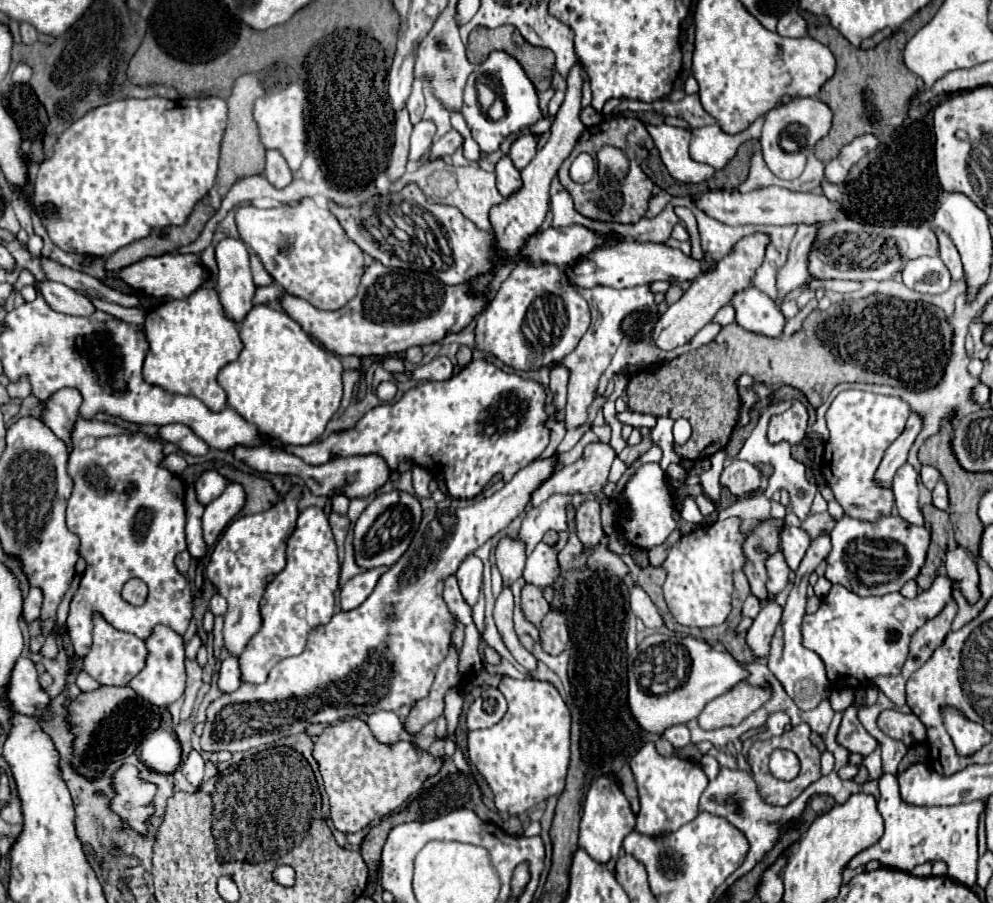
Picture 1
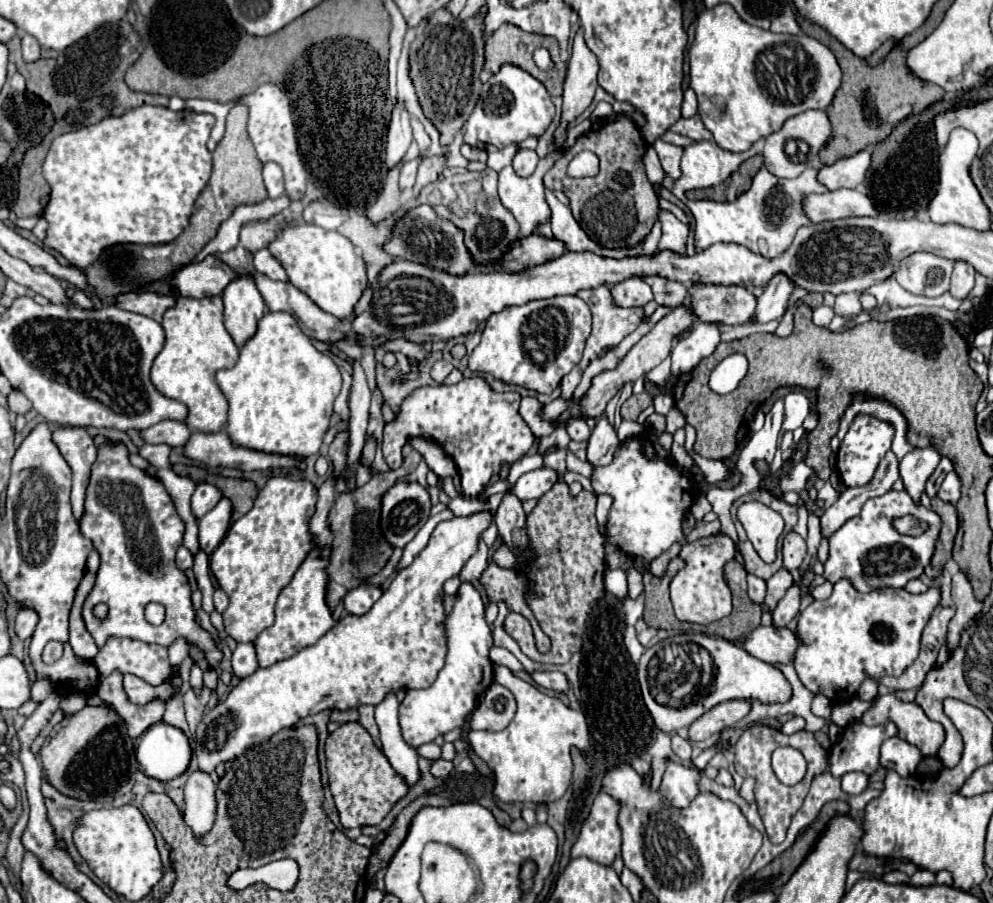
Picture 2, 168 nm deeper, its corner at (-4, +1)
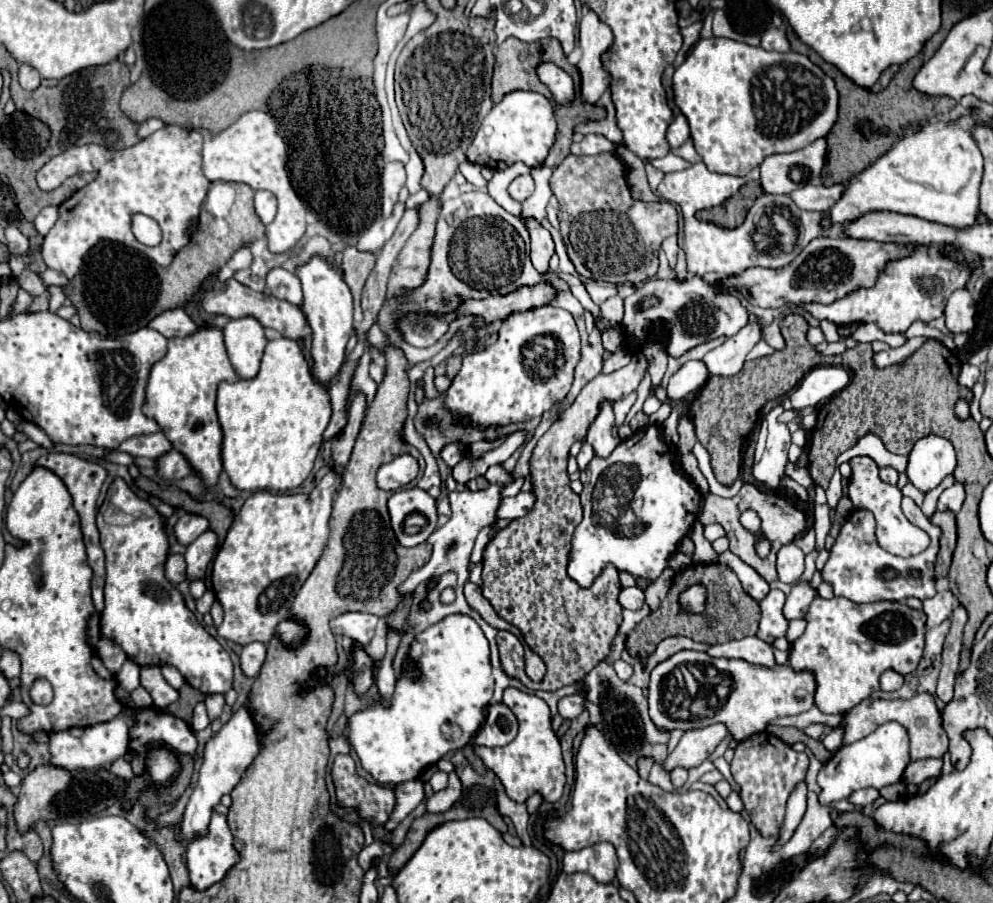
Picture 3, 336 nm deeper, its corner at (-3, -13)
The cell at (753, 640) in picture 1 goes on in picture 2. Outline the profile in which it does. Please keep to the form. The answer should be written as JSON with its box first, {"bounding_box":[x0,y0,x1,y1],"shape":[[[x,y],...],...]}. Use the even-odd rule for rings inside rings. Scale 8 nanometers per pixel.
{"bounding_box":[772,585,800,627],"shape":[[[794,585],[778,601],[776,609],[772,609],[772,625],[786,627],[798,615],[798,607],[800,607],[800,589]]]}

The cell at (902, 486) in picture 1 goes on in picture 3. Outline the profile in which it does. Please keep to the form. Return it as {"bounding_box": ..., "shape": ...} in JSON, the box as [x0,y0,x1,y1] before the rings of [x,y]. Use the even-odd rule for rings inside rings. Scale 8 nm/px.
{"bounding_box":[907,435,957,491],"shape":[[[927,435],[919,439],[909,453],[907,477],[921,491],[931,491],[947,475],[953,473],[957,465],[953,445],[937,435]]]}

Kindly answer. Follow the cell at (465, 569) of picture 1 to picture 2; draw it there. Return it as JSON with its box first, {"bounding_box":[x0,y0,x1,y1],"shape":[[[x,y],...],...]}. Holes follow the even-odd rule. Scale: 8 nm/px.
{"bounding_box":[400,581,494,747],"shape":[[[462,581],[454,609],[444,627],[448,637],[448,655],[438,679],[428,689],[406,691],[406,697],[400,703],[400,727],[404,741],[410,747],[420,747],[434,741],[438,735],[460,727],[476,707],[478,695],[486,691],[494,679],[492,661],[488,657],[488,649],[492,647],[492,629],[484,619],[484,601],[474,583]]]}

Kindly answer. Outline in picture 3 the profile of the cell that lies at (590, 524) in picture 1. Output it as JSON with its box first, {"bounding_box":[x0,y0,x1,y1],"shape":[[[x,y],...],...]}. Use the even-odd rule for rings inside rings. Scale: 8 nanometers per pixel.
{"bounding_box":[481,353,649,691],"shape":[[[637,353],[637,355],[633,355],[633,359],[627,367],[623,367],[615,373],[609,373],[609,375],[597,375],[593,381],[589,381],[583,387],[583,391],[577,395],[575,403],[571,407],[567,407],[567,411],[563,411],[563,415],[551,425],[551,429],[537,441],[537,445],[533,449],[533,455],[529,461],[529,477],[531,477],[531,485],[533,485],[531,493],[537,499],[535,507],[525,517],[515,519],[507,527],[503,527],[485,545],[483,573],[481,573],[483,597],[491,603],[491,607],[497,611],[499,617],[503,617],[507,623],[515,625],[523,633],[523,639],[529,645],[529,649],[533,653],[537,653],[547,667],[547,675],[541,683],[521,681],[527,689],[555,691],[555,689],[561,689],[565,685],[573,685],[573,683],[581,681],[581,677],[585,677],[595,667],[595,657],[597,657],[597,663],[601,663],[603,659],[607,659],[611,655],[613,635],[615,635],[615,631],[623,619],[621,617],[621,605],[617,599],[619,591],[621,591],[617,569],[613,565],[607,565],[603,575],[599,575],[595,579],[593,587],[585,589],[585,591],[581,587],[577,587],[567,577],[567,571],[565,571],[569,549],[571,549],[571,535],[583,517],[579,495],[575,495],[569,487],[567,457],[569,457],[571,445],[579,439],[585,439],[589,425],[593,423],[595,415],[599,413],[599,403],[605,399],[617,401],[617,399],[623,399],[625,395],[629,395],[641,383],[647,367],[649,367],[647,359],[641,353]]]}

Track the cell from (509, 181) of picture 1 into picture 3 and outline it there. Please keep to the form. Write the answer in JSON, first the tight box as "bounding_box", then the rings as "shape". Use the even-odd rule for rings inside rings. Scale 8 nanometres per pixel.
{"bounding_box":[527,219,555,275],"shape":[[[527,219],[527,229],[531,233],[531,261],[533,267],[545,275],[549,271],[549,259],[555,253],[553,239],[547,229],[543,229],[535,219]]]}

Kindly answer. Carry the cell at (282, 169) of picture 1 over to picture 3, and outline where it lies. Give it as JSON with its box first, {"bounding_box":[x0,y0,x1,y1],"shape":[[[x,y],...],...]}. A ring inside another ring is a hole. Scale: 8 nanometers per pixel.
{"bounding_box":[255,191,277,225],"shape":[[[257,191],[255,193],[255,213],[263,225],[269,225],[273,221],[275,211],[277,211],[275,197],[269,191]]]}

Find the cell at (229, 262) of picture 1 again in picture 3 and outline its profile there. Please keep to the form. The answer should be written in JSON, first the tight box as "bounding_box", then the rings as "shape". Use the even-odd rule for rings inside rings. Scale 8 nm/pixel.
{"bounding_box":[225,317,267,379],"shape":[[[255,317],[231,319],[225,333],[225,347],[239,379],[253,379],[259,373],[259,363],[267,345],[265,331]]]}

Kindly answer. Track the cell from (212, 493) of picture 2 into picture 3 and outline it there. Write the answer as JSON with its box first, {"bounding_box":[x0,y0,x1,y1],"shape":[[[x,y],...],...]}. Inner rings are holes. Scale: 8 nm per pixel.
{"bounding_box":[173,513,209,547],"shape":[[[181,513],[179,521],[173,527],[173,533],[175,533],[177,541],[187,547],[189,543],[193,543],[207,529],[209,529],[207,519],[199,517],[199,515],[191,515],[191,513]]]}

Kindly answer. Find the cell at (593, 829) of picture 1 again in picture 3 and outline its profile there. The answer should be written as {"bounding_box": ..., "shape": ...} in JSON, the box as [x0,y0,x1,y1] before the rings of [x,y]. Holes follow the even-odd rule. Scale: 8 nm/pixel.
{"bounding_box":[563,843,617,883],"shape":[[[595,843],[581,851],[565,853],[563,857],[563,871],[565,873],[589,873],[599,883],[611,883],[617,871],[617,855],[611,843]]]}

